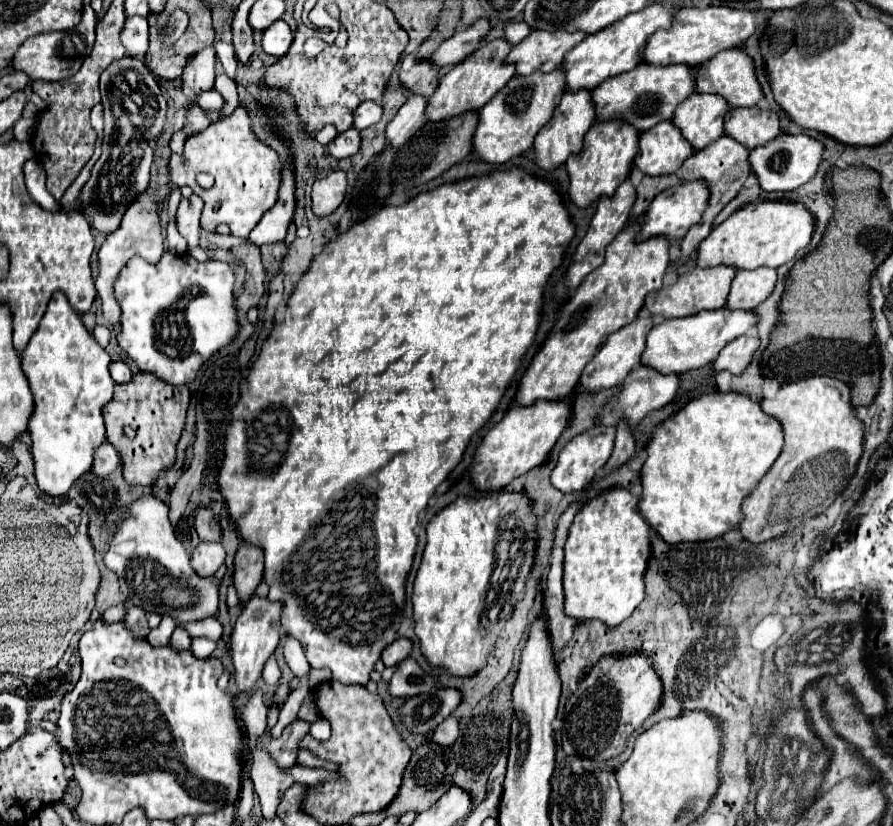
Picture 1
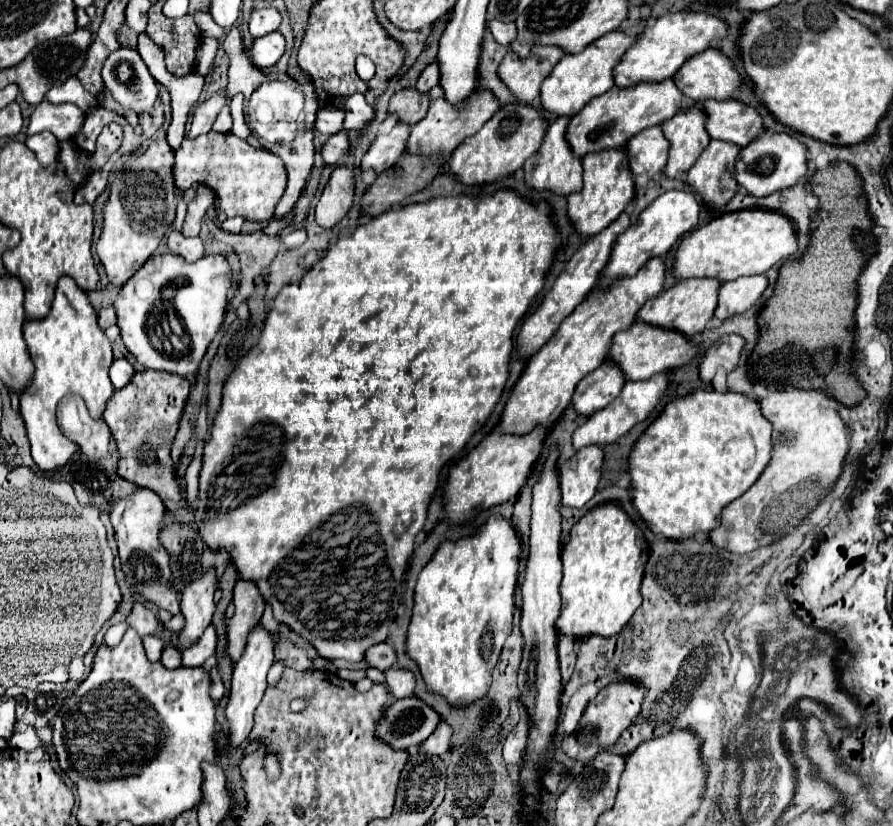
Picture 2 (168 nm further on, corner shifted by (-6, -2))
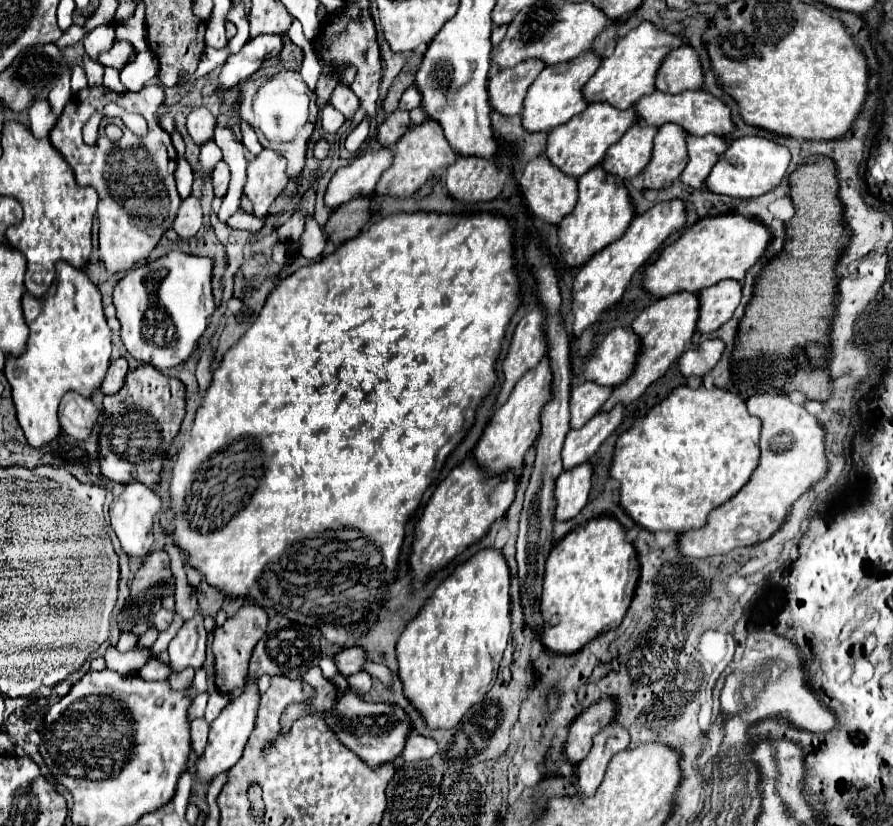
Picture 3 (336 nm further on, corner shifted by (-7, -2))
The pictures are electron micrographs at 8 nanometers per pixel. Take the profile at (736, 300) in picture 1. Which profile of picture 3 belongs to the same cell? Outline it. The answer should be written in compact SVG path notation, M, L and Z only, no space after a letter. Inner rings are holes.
M722 281L698 293L698 333L712 333L722 327L736 311L742 299L742 285L738 281Z

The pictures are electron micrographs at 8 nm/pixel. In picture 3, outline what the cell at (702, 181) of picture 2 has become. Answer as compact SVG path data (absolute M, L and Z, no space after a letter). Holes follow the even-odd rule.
M688 135L686 145L688 145L688 165L684 167L680 179L690 187L704 187L706 175L712 171L722 151L726 151L728 143L724 143L724 139L718 135L704 135L704 137Z

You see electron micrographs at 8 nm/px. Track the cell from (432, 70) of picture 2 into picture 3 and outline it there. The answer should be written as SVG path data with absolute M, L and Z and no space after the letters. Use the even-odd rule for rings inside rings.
M410 87L410 89L406 89L404 95L400 97L398 109L402 109L402 111L410 111L410 109L414 109L414 107L418 107L418 105L420 105L420 95L418 95L416 87Z

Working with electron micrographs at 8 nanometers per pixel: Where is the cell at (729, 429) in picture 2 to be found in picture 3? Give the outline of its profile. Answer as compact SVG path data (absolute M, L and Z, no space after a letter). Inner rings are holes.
M676 387L662 403L638 417L616 441L610 477L620 483L620 505L648 531L682 533L702 527L714 507L734 497L734 493L748 483L754 467L758 465L760 427L760 419L746 411L744 399L736 393L718 387Z

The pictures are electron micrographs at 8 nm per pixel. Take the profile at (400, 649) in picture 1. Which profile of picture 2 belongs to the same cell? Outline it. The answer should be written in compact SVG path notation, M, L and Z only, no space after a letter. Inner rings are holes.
M379 643L377 647L371 647L367 653L365 653L365 661L371 665L371 667L377 667L381 671L387 671L395 665L397 661L397 653L395 649L391 647L391 643Z

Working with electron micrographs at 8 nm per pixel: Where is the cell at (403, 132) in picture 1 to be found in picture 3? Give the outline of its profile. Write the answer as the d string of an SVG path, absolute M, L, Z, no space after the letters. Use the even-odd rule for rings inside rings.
M380 147L376 153L364 153L350 161L348 165L342 165L326 187L324 205L328 209L336 209L348 203L350 199L370 195L382 171L390 167L390 151L392 149Z

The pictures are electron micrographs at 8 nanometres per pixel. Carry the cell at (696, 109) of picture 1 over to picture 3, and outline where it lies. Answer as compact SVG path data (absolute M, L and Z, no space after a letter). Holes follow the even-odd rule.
M666 123L654 137L652 159L642 171L644 189L666 189L676 177L680 177L686 165L686 135L682 127Z

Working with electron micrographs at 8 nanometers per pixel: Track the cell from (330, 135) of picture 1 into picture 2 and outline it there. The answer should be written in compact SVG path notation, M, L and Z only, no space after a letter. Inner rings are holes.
M337 107L319 109L317 119L315 119L315 129L323 135L333 135L343 129L343 119L345 119L343 109L337 109Z

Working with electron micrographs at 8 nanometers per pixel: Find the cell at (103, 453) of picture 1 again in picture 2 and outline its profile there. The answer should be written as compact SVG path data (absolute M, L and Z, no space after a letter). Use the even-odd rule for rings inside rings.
M71 395L59 403L57 423L63 435L77 443L87 457L101 459L109 455L109 427L105 421L91 419L81 397Z

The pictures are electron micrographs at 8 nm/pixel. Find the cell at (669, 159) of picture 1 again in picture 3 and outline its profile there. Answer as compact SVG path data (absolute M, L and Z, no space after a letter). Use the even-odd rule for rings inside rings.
M636 121L634 127L630 127L622 139L606 151L604 159L600 161L602 169L620 179L632 179L640 175L650 161L656 131L656 127Z

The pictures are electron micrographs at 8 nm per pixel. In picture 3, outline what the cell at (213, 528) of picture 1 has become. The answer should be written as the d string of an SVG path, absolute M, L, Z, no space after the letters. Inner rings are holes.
M152 365L128 371L124 387L114 395L104 395L104 417L100 431L98 463L104 477L116 483L140 481L156 489L160 465L184 419L184 383L162 375Z

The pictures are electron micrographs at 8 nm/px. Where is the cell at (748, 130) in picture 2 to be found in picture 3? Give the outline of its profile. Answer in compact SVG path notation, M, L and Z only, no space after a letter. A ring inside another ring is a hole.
M698 89L698 91L682 91L682 93L676 93L676 95L654 91L654 93L646 95L646 97L642 97L634 105L634 111L648 125L660 127L664 123L676 123L690 135L708 135L708 133L712 133L712 135L724 137L724 135L734 131L734 125L732 125L732 119L730 119L730 109L720 99L716 99L714 95L710 95L710 93L702 91L702 89Z

